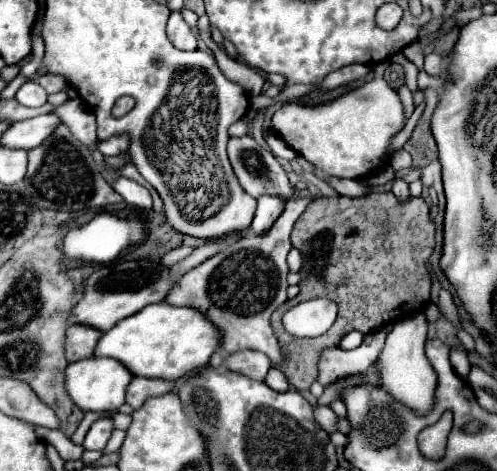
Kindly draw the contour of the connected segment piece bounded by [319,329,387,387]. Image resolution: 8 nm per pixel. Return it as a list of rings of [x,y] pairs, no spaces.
[[[377,329],[373,333],[365,335],[365,341],[361,347],[353,351],[345,349],[325,349],[319,361],[319,383],[323,387],[335,383],[337,379],[345,379],[351,375],[363,375],[367,367],[375,361],[375,355],[381,351],[387,333],[383,329]]]

